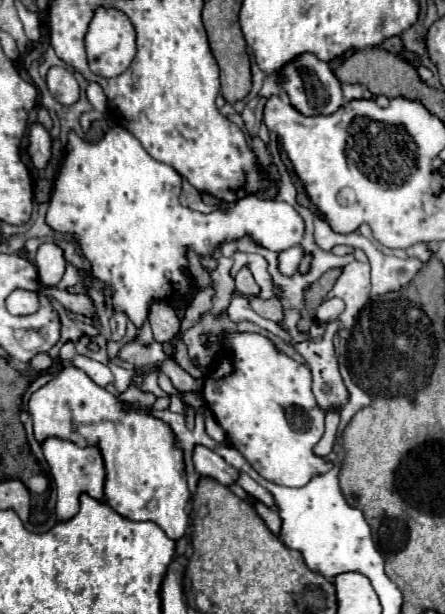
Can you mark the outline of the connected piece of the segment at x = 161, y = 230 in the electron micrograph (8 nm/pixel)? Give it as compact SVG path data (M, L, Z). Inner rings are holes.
M124 128L108 130L106 136L96 144L88 144L76 134L70 134L66 150L68 154L64 158L64 164L54 184L46 222L56 232L72 234L76 238L82 254L92 264L94 276L114 288L114 294L106 298L106 306L126 312L128 318L138 328L148 316L148 308L152 300L164 300L164 298L180 300L194 290L192 280L186 276L186 264L188 264L186 250L194 250L196 254L210 256L212 250L220 246L222 240L240 240L246 234L250 234L260 246L276 252L296 246L302 240L304 222L298 216L298 212L286 202L260 200L254 194L250 194L238 200L234 208L230 210L220 208L212 214L200 214L190 208L184 208L178 200L180 186L182 186L180 174L168 164L154 160L142 148L142 144L138 144L138 140Z

